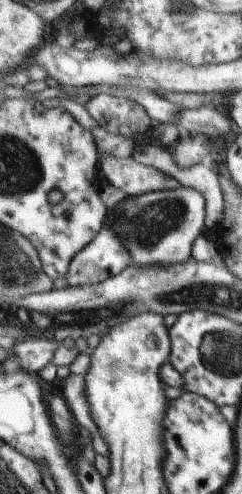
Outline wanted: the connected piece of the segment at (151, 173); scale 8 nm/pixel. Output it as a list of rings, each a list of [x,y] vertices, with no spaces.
[[[102,156],[103,168],[111,185],[120,187],[129,197],[181,189],[184,184],[158,167],[139,163],[131,156],[129,159],[119,159],[114,156]]]

